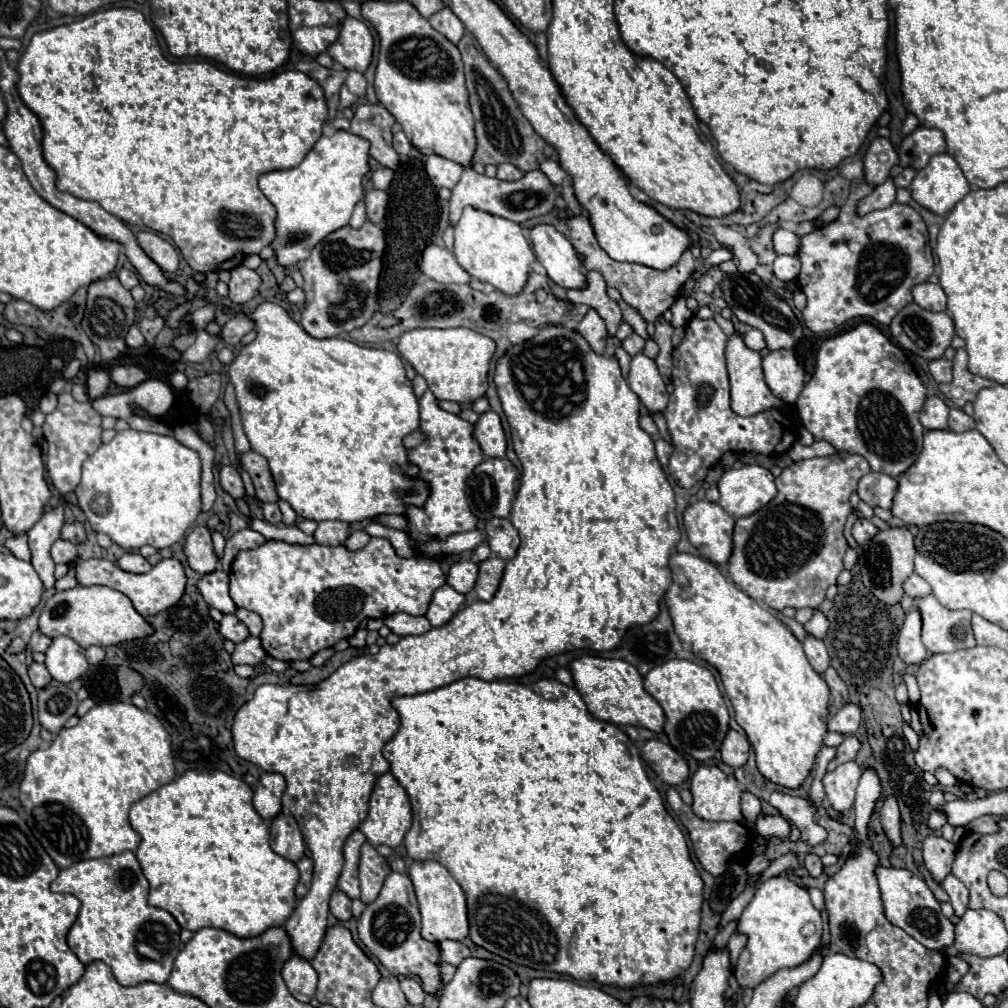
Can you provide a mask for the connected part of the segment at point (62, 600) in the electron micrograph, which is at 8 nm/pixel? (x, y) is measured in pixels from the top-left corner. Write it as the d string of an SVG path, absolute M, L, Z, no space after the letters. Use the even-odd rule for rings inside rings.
M76 586L72 590L56 592L52 598L46 600L38 624L44 636L56 638L64 634L76 640L82 648L88 648L92 644L112 646L124 640L142 638L144 634L152 634L152 626L148 626L148 622L140 614L136 614L132 602L128 602L124 594L106 586Z

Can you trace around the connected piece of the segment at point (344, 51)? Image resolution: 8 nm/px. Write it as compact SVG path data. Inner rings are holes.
M348 16L342 22L338 40L332 42L326 52L346 70L366 72L372 60L372 48L374 48L374 38L368 26L362 20Z

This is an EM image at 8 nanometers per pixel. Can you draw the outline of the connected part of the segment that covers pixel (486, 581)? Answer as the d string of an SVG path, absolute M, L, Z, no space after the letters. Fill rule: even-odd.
M494 556L480 564L480 574L478 574L478 580L474 586L474 594L478 600L490 600L496 594L500 580L502 580L504 566L506 566L506 562L500 558L494 558Z

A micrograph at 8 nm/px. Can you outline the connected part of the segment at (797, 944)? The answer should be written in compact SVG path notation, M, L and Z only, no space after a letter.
M776 876L756 888L750 904L738 918L736 932L744 934L748 940L740 952L734 976L742 988L756 988L778 968L800 966L812 956L822 940L822 918L812 906L806 888L788 878Z

